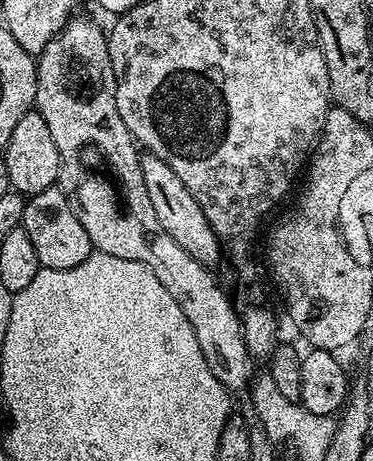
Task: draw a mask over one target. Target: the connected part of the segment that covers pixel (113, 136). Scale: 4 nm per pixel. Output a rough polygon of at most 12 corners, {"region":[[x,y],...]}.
{"region":[[72,16],[38,54],[35,104],[74,195],[79,152],[123,173],[151,213],[140,146],[117,111],[107,33]]}

